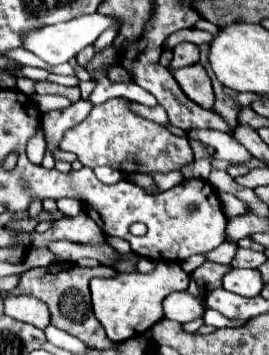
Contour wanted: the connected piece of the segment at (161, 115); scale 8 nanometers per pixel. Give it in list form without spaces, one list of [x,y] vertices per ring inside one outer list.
[[[133,105],[133,109],[139,113],[139,115],[143,115],[145,119],[151,119],[151,121],[155,121],[155,123],[161,123],[161,125],[165,125],[167,123],[167,119],[165,119],[165,109],[161,107],[161,105],[157,105],[157,107],[153,107],[153,109],[149,109],[149,107],[145,107],[145,105]]]

